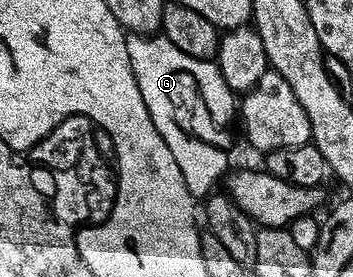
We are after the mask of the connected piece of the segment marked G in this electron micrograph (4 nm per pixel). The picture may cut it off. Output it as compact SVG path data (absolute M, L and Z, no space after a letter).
M162 35L128 36L129 59L133 63L133 75L137 75L137 87L141 87L141 99L153 115L161 139L165 139L191 196L207 199L216 192L215 183L231 165L231 124L237 121L237 95L225 83L218 64L214 60L202 61L185 55L173 47Z

